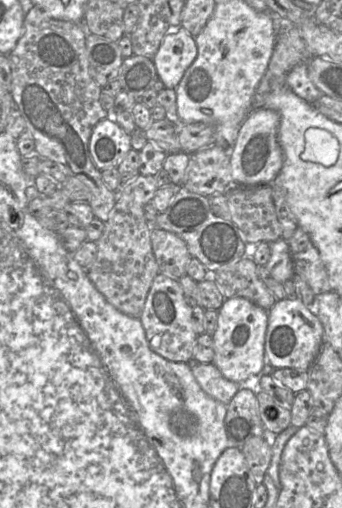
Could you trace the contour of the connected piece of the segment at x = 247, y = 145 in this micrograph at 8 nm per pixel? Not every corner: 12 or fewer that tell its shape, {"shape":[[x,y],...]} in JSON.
{"shape":[[279,114],[243,122],[230,156],[234,184],[270,183],[283,165]]}

